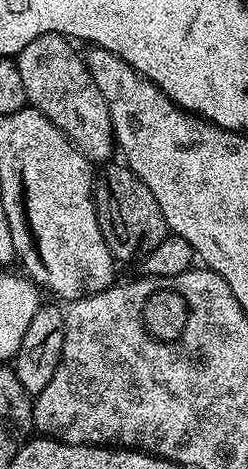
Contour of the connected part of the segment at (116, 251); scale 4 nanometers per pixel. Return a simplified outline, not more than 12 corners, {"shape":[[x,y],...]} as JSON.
{"shape":[[122,163],[93,180],[116,261],[142,261],[168,236],[161,207]]}

